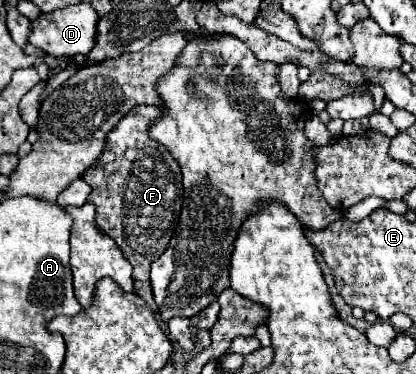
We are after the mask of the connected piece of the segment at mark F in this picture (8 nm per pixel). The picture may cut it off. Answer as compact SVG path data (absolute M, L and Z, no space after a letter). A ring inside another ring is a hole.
M134 107L108 133L102 157L82 175L92 187L88 203L96 207L96 225L118 243L134 267L132 277L136 281L146 281L150 263L166 251L182 207L180 167L172 155L148 135L150 125L162 115L164 107ZM134 177L138 177L138 181L134 181Z

